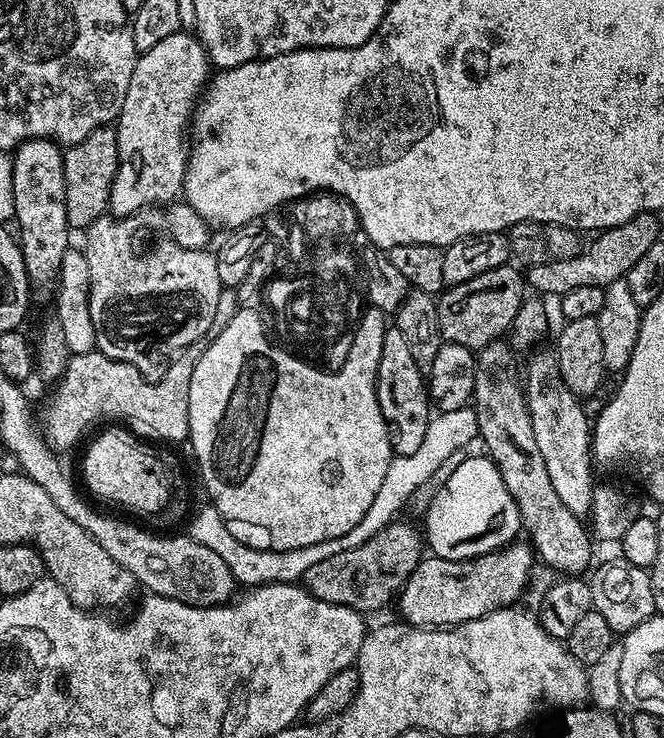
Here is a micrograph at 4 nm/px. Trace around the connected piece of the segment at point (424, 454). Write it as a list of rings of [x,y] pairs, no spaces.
[[[464,416],[464,420],[456,420],[456,424],[452,424],[452,420],[436,420],[429,419],[426,426],[426,438],[422,438],[422,446],[418,446],[418,450],[414,450],[414,454],[409,456],[400,456],[400,464],[396,464],[396,468],[392,468],[392,476],[388,476],[388,484],[384,484],[384,492],[379,492],[380,500],[375,500],[376,504],[370,502],[372,512],[366,510],[365,516],[368,520],[362,518],[364,524],[358,522],[356,529],[356,536],[349,536],[348,540],[341,540],[340,544],[330,544],[328,541],[322,542],[324,548],[312,547],[312,552],[307,552],[305,548],[295,548],[288,553],[291,554],[292,560],[309,560],[312,564],[322,562],[326,558],[330,558],[340,551],[350,550],[352,547],[358,547],[360,544],[366,542],[372,535],[378,534],[383,527],[391,524],[401,514],[400,507],[427,482],[432,480],[436,475],[436,471],[442,462],[449,458],[455,452],[461,451],[464,448],[463,444],[467,440],[476,440],[478,436],[477,429],[478,416]]]

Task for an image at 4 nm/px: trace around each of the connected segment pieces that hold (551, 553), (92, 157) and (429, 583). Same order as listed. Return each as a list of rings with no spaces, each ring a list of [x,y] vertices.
[[[550,474],[544,476],[544,484],[512,484],[512,503],[523,527],[532,534],[531,541],[539,557],[547,561],[547,567],[560,574],[584,574],[592,564],[593,537],[581,517],[575,516],[558,496]]]
[[[112,126],[96,128],[64,152],[64,206],[66,218],[73,229],[87,229],[108,212],[108,194],[112,189],[117,162],[116,130]]]
[[[505,547],[475,558],[442,559],[430,554],[420,560],[401,588],[399,617],[413,627],[464,624],[493,612],[496,584],[504,588],[504,600],[516,602],[519,596],[521,599],[528,583],[524,578],[524,556],[520,556],[520,552],[507,552]]]

